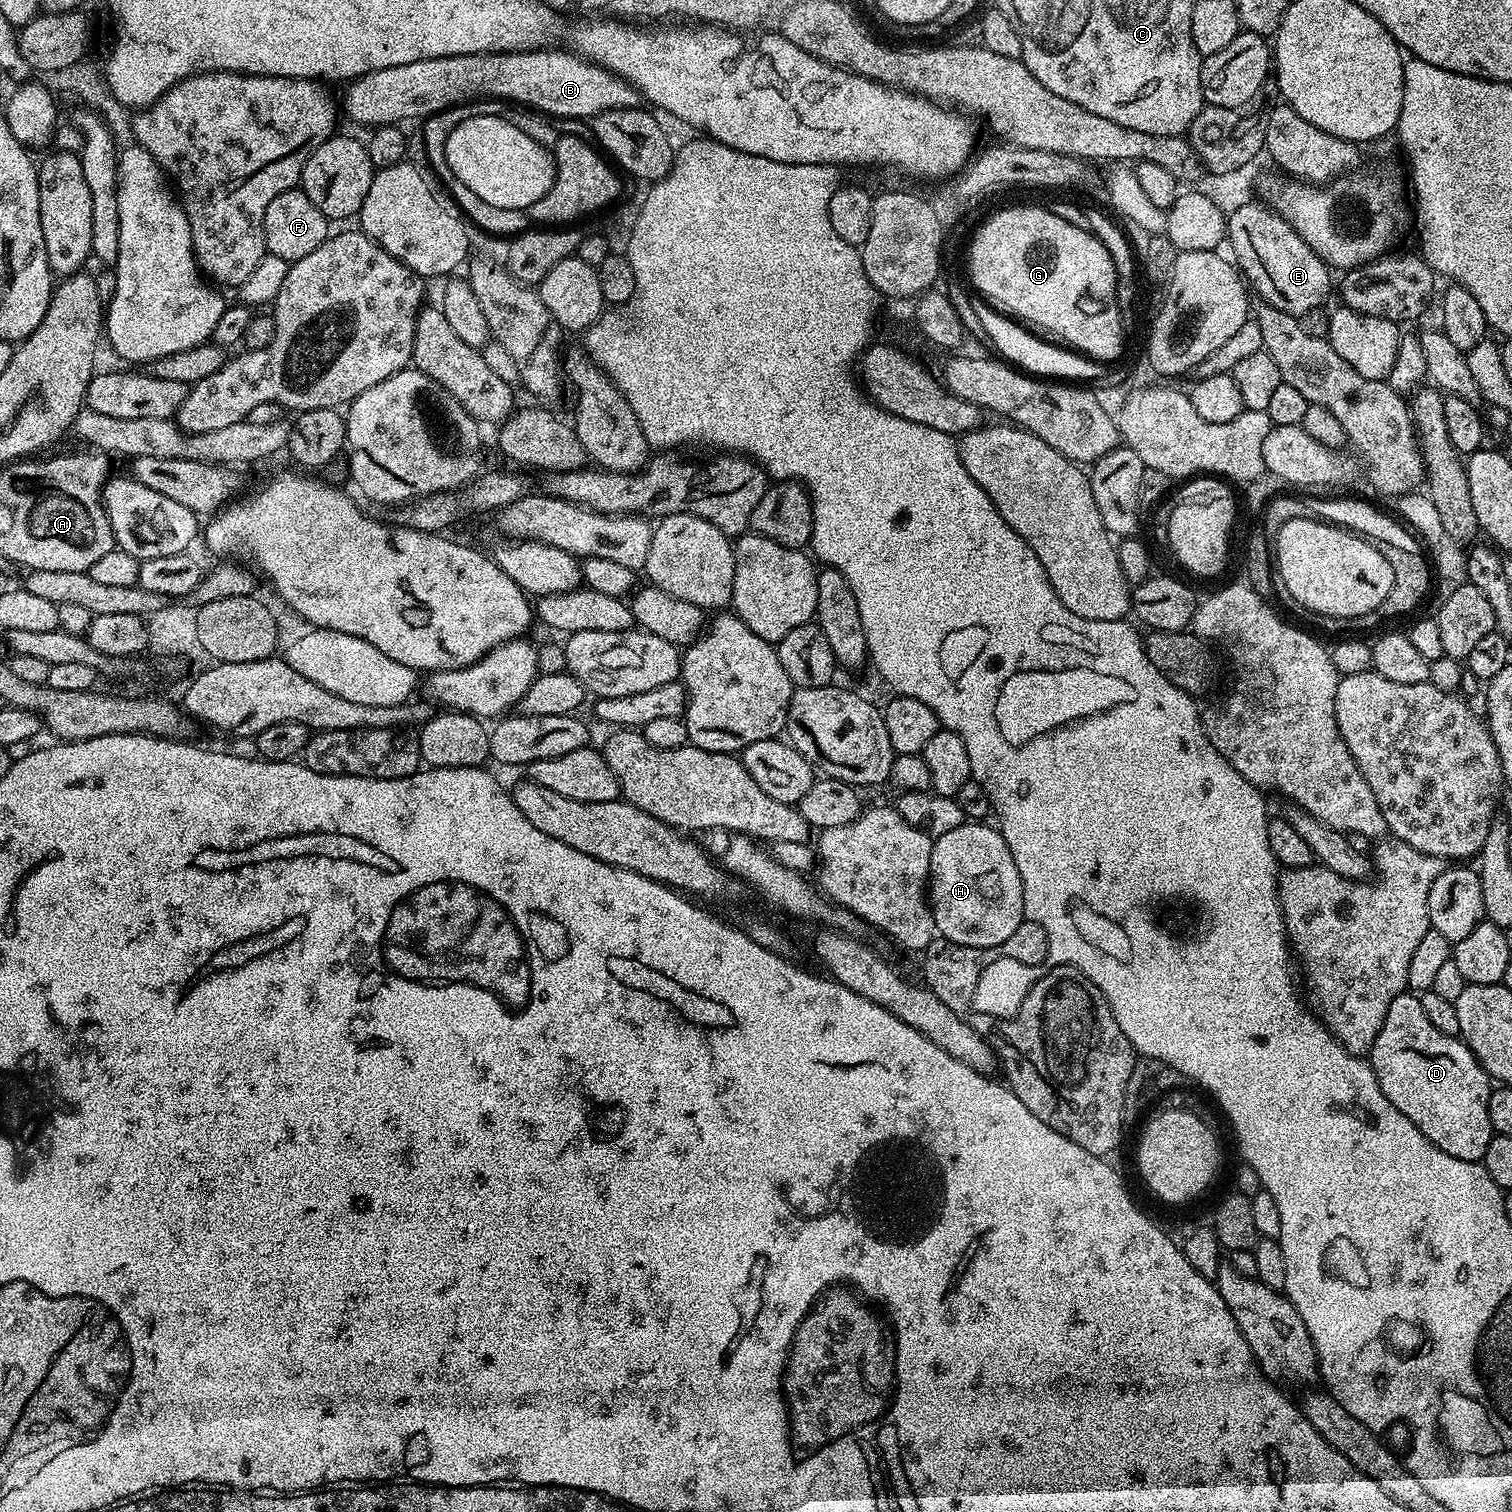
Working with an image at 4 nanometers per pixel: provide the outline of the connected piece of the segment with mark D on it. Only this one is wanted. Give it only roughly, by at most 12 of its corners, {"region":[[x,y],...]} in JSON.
{"region":[[1419,995],[1390,1002],[1370,1063],[1438,1150],[1483,1161],[1493,1081]]}

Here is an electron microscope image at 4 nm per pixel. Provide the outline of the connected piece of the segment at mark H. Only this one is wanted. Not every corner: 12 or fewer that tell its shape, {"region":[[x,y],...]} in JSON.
{"region":[[965,822],[933,839],[936,931],[999,948],[1026,919],[1010,846]]}

